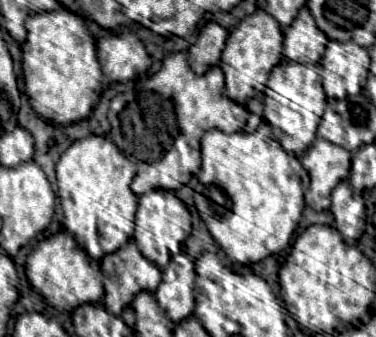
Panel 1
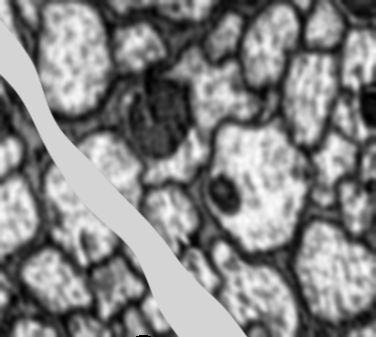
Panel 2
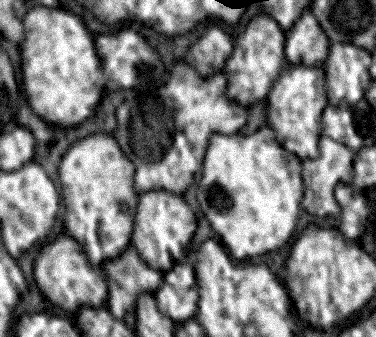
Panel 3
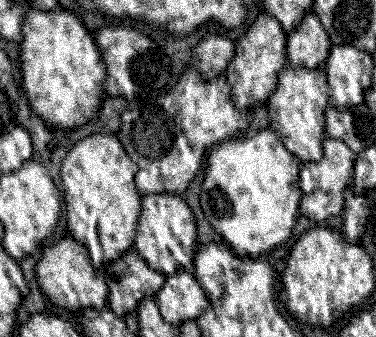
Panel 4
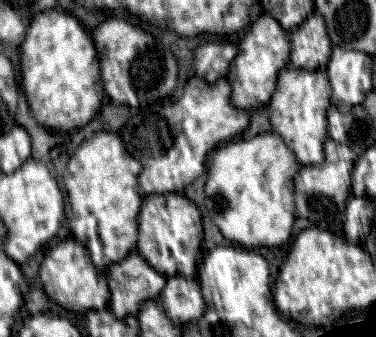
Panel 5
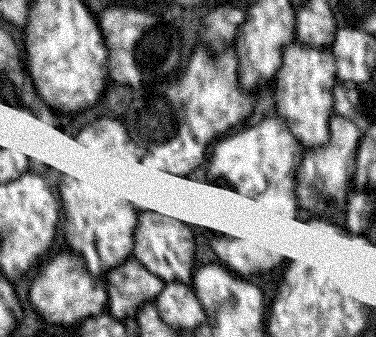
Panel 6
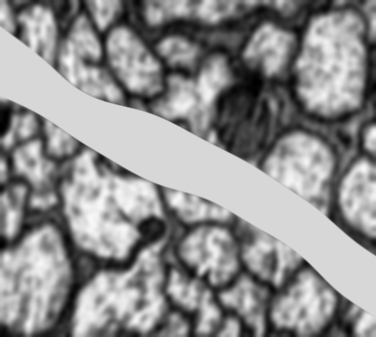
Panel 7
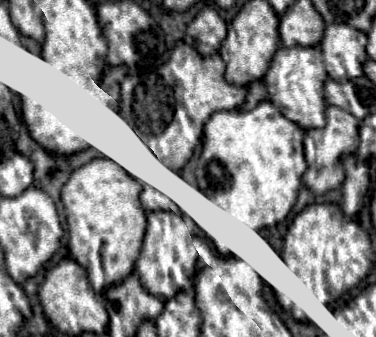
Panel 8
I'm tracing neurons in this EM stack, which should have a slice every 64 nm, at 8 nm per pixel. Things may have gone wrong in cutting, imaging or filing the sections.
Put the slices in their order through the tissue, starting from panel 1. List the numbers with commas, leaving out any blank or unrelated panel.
1, 2, 7, 3, 8, 4, 6, 5

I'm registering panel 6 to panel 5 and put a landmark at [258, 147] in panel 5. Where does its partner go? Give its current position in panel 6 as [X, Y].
[261, 136]

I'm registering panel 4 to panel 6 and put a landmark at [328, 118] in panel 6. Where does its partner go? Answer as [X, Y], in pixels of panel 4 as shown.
[322, 141]

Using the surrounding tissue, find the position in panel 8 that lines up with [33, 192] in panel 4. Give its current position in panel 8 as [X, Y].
[34, 217]

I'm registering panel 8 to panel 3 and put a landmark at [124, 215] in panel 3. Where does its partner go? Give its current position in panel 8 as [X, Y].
[130, 234]

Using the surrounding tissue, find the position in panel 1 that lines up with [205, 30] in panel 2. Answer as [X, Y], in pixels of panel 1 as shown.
[189, 42]

